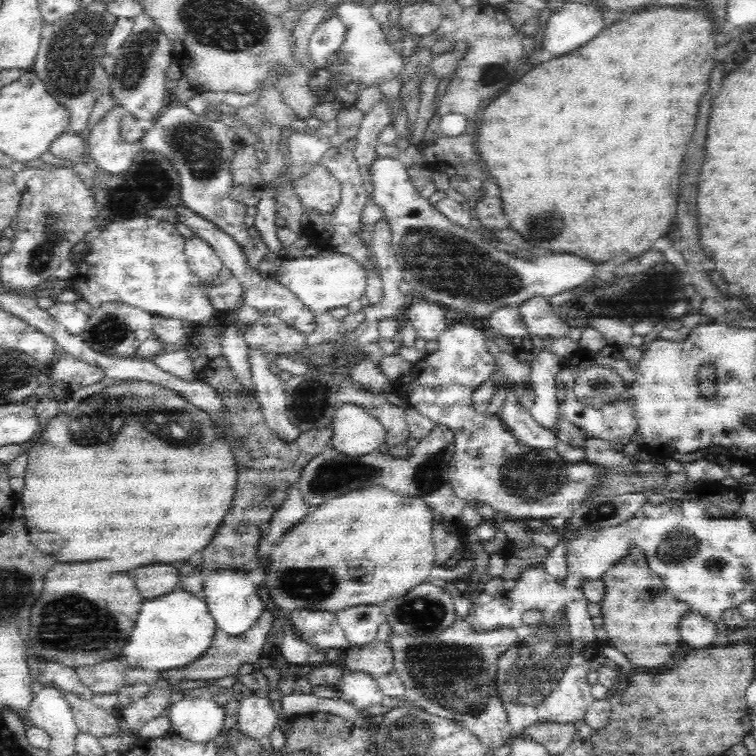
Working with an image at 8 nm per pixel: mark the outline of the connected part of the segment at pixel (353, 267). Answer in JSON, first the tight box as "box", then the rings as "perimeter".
{"box":[273,250,368,318],"perimeter":[[[313,250],[309,255],[292,260],[284,257],[278,261],[278,270],[273,277],[298,296],[315,318],[332,309],[346,307],[354,300],[360,301],[368,287],[367,269],[352,256],[331,250],[321,252]]]}

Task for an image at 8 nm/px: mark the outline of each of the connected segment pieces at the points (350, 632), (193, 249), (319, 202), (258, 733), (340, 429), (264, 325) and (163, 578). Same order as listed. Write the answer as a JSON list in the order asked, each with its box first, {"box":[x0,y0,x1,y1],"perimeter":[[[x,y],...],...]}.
[{"box":[337,605,384,647],"perimeter":[[[358,605],[337,612],[337,623],[342,627],[350,647],[362,647],[376,639],[378,626],[384,619],[378,605]]]},{"box":[185,238,222,288],"perimeter":[[[199,238],[185,239],[185,257],[190,271],[199,279],[203,287],[214,288],[220,285],[218,272],[222,271],[221,258],[213,250],[213,247]]]},{"box":[291,165,341,214],"perimeter":[[[314,165],[305,175],[294,177],[291,185],[305,210],[330,214],[339,205],[341,188],[338,179],[322,165]]]},{"box":[237,694,278,741],"perimeter":[[[252,694],[237,703],[238,733],[246,739],[259,741],[269,736],[278,724],[278,714],[272,709],[268,697]]]},{"box":[331,404,385,458],"perimeter":[[[340,404],[331,422],[331,447],[344,456],[358,458],[384,449],[385,428],[366,409],[356,404]]]},{"box":[244,315,306,358],"perimeter":[[[274,315],[258,318],[256,322],[247,325],[244,333],[249,348],[255,348],[269,358],[301,352],[306,342],[306,336]]]},{"box":[128,564,179,600],"perimeter":[[[154,564],[146,568],[136,568],[134,572],[128,572],[128,574],[134,576],[140,594],[146,600],[164,596],[179,588],[179,570],[174,566]]]}]

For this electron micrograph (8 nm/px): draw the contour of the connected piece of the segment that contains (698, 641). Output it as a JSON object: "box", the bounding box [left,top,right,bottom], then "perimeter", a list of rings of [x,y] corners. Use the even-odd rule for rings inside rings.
{"box":[678,610,721,649],"perimeter":[[[692,610],[680,619],[678,630],[682,642],[686,642],[692,649],[710,648],[721,642],[715,623]]]}

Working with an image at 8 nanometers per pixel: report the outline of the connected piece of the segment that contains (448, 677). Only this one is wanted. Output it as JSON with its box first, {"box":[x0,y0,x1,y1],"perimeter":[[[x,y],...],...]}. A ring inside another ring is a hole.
{"box":[389,619,517,751],"perimeter":[[[465,619],[455,620],[441,633],[420,636],[396,636],[391,633],[389,647],[394,653],[394,671],[404,683],[402,699],[413,702],[415,706],[429,714],[452,720],[458,727],[473,733],[484,746],[492,751],[509,744],[514,737],[508,721],[508,714],[498,696],[496,686],[497,658],[517,643],[517,632],[510,627],[502,627],[486,632],[476,632]]]}

